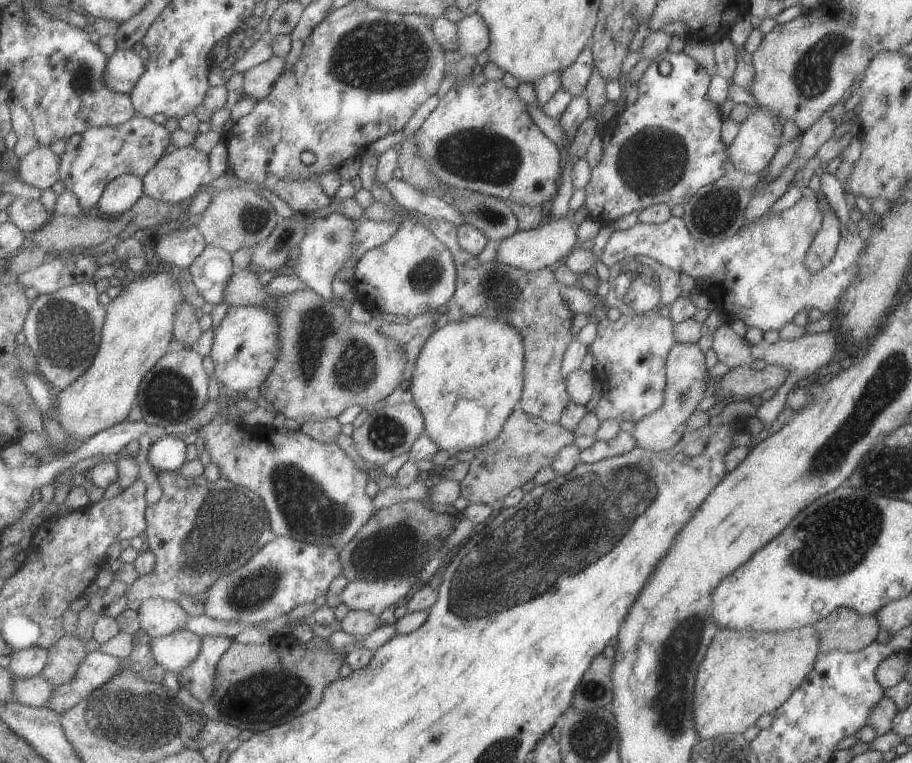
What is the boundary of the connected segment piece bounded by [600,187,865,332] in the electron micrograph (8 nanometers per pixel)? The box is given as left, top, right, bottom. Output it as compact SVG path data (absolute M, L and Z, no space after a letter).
M808 187L802 188L802 195L793 206L769 213L755 219L751 224L741 226L733 236L720 240L709 246L701 244L689 234L682 217L669 217L661 224L635 223L631 228L613 231L607 238L600 261L605 268L611 270L617 262L623 262L641 255L656 260L659 264L691 276L701 291L707 293L717 310L723 312L729 321L741 319L747 327L755 327L760 331L781 330L785 323L791 323L793 316L801 310L817 308L823 315L832 314L838 304L838 296L844 291L849 281L857 272L856 262L860 259L865 246L856 233L851 233L840 224L840 237L835 254L829 264L821 270L811 272L805 266L805 253L819 230L822 214L816 204L816 192Z

